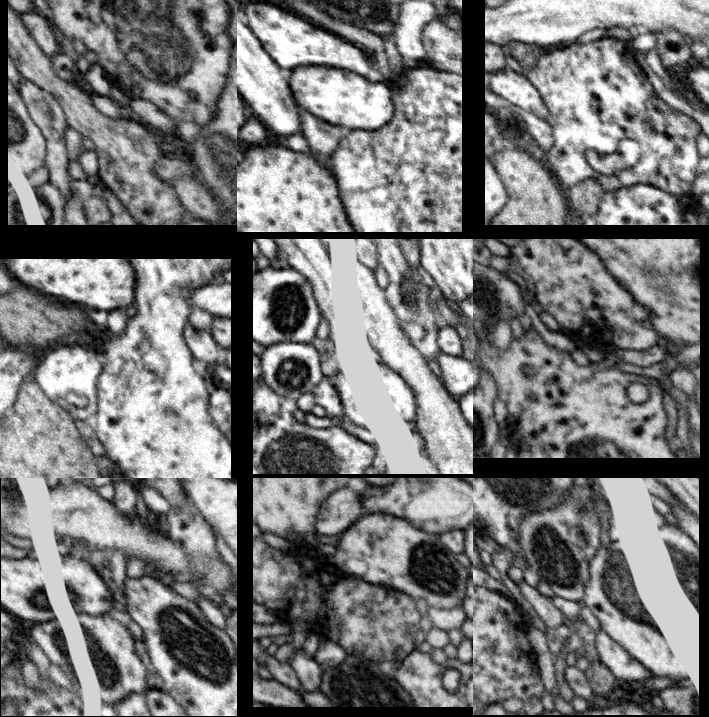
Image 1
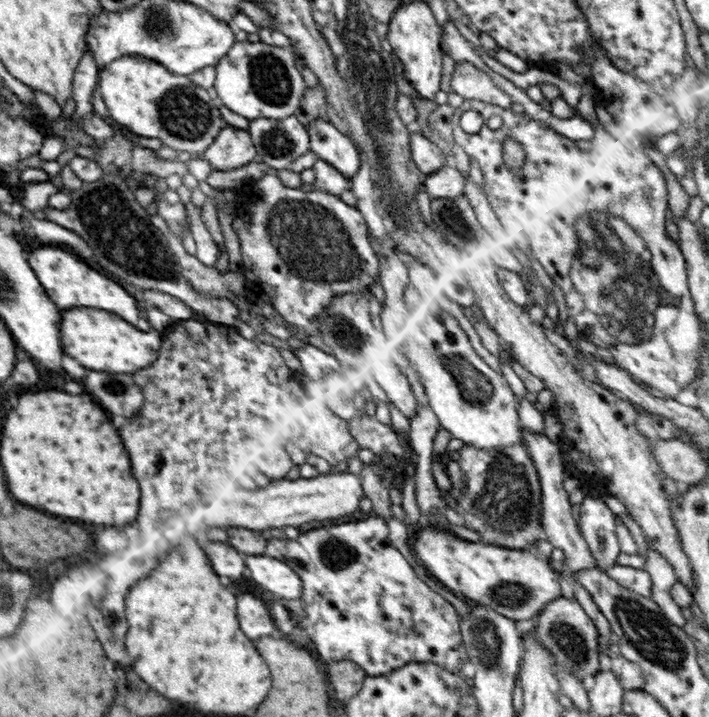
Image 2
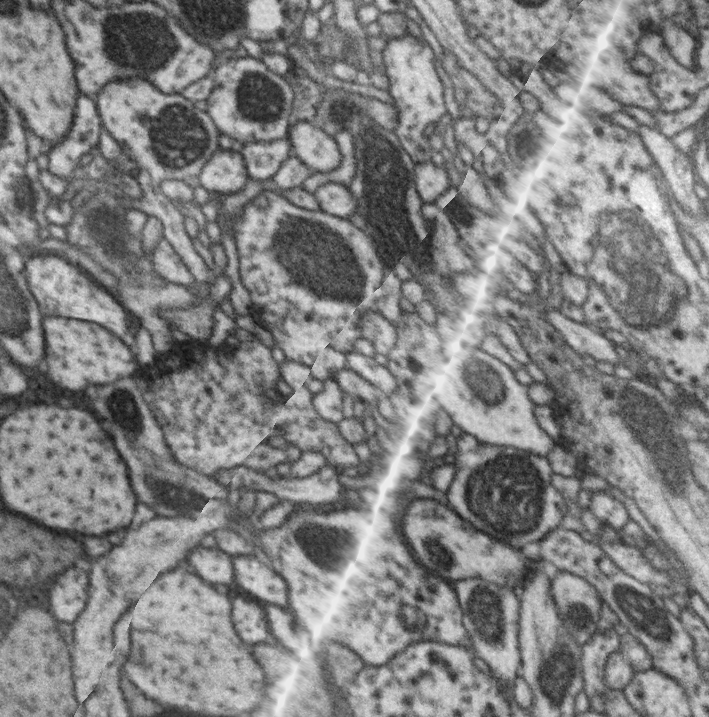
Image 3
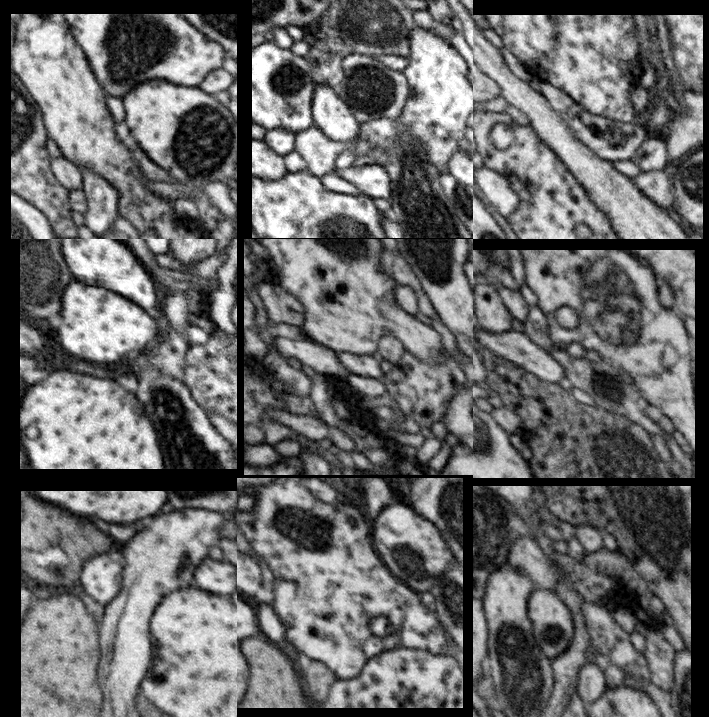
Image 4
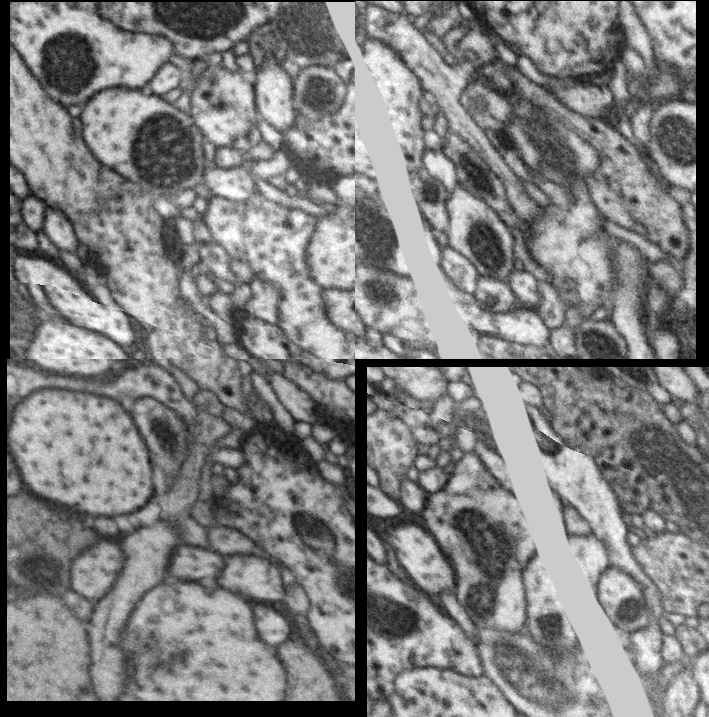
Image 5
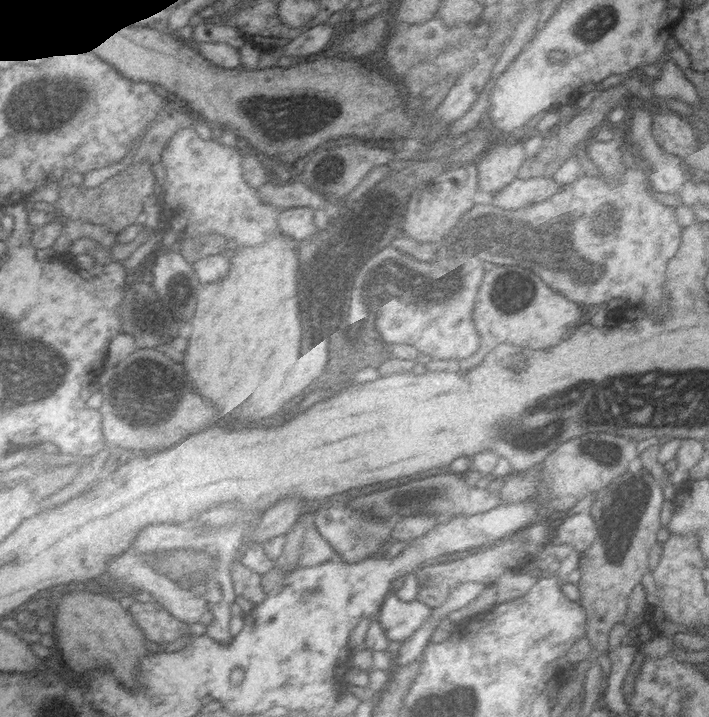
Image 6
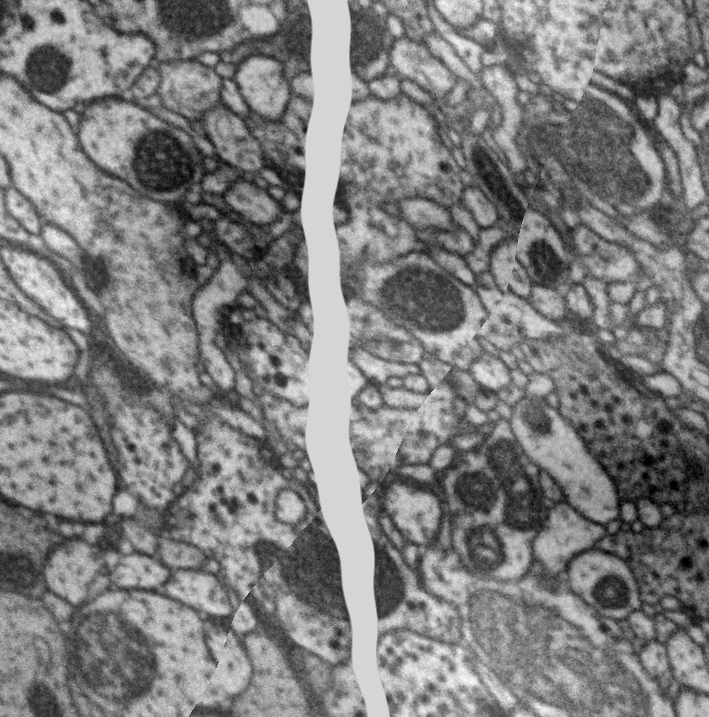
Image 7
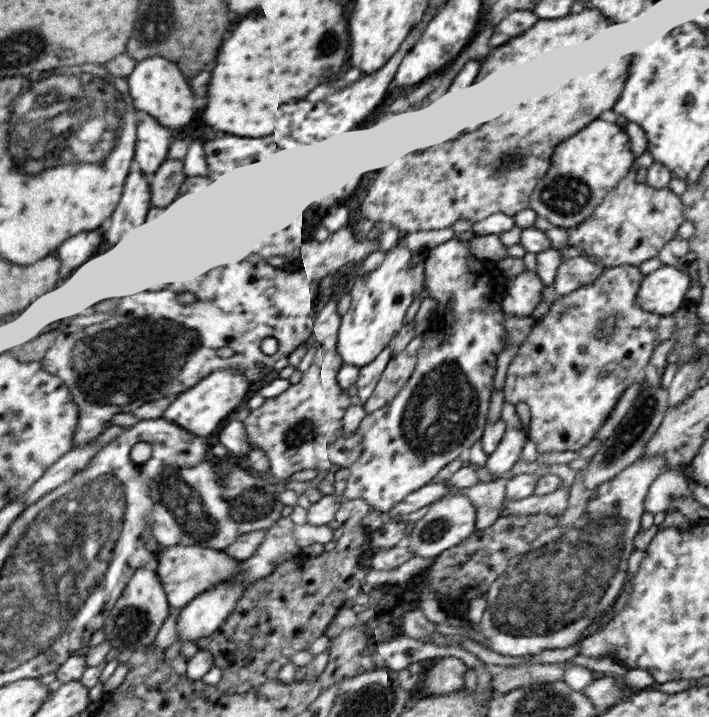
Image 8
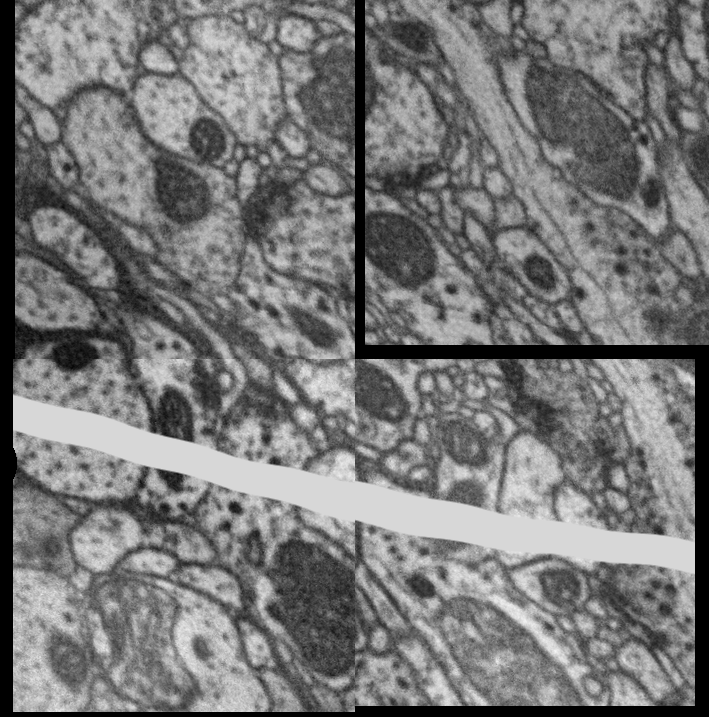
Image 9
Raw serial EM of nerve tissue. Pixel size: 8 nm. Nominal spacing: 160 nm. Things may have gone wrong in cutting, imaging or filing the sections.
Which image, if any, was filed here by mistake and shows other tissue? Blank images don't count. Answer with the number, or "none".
6

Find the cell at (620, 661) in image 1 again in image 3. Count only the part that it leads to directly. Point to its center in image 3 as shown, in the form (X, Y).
(365, 366)

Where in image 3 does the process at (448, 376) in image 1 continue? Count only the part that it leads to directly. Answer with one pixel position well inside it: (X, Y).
(430, 181)

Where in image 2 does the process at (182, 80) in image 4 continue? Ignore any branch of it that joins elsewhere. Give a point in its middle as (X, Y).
(185, 39)

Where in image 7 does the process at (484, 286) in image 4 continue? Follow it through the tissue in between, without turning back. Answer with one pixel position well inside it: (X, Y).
(550, 303)

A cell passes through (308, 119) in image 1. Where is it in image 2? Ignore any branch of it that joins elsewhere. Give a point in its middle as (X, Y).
(120, 394)

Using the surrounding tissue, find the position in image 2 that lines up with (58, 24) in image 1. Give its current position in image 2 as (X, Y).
(525, 273)

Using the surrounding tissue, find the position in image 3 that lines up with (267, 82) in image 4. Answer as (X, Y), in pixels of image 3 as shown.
(240, 103)

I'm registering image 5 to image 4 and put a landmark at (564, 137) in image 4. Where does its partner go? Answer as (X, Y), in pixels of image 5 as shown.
(544, 103)

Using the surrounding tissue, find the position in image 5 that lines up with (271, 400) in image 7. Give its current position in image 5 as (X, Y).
(297, 382)

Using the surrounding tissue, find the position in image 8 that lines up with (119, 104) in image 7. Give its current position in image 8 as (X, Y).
(631, 160)

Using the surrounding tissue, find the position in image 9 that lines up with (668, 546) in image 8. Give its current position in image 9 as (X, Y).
(547, 23)

